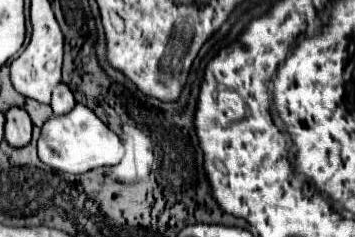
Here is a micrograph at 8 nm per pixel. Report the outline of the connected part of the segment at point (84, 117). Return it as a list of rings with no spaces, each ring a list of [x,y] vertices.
[[[75,105],[75,109],[69,115],[51,117],[45,123],[39,139],[39,159],[55,171],[65,171],[73,175],[87,173],[95,167],[117,165],[123,159],[123,155],[125,147],[121,137],[113,133],[105,123],[101,123],[99,117],[85,105]]]

